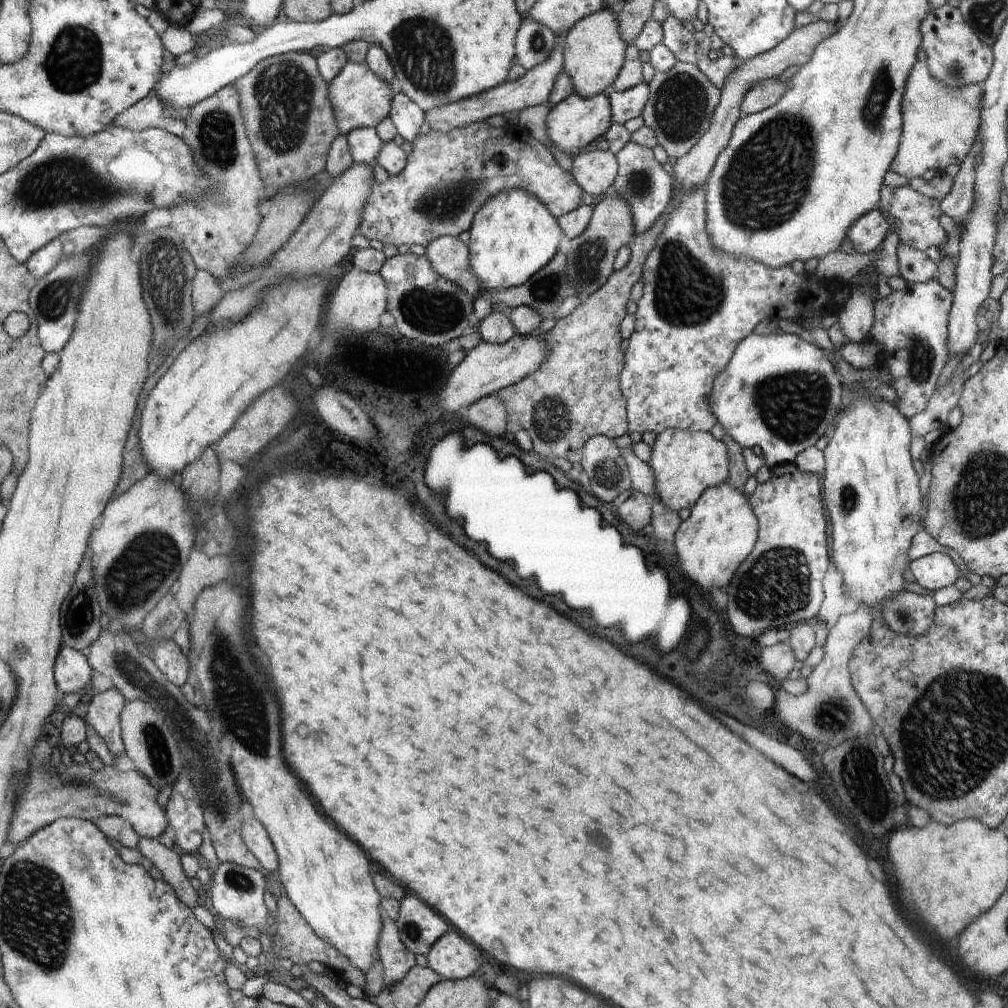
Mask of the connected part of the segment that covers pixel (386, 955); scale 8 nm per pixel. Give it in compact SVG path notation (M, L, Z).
M380 908L382 918L382 932L378 940L378 953L380 962L384 966L384 985L398 984L406 972L416 965L415 955L407 950L400 941L396 922Z

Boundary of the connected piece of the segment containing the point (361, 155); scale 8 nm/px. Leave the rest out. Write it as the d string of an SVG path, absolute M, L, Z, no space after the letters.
M375 128L355 129L347 134L347 142L356 165L372 165L384 146Z

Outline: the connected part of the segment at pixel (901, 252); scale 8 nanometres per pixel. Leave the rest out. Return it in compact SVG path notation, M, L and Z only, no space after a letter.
M899 242L897 248L901 278L908 284L926 283L937 276L937 266L924 251L914 250Z

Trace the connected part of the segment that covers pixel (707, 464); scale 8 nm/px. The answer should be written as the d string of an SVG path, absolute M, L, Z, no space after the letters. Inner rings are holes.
M666 428L656 436L656 442L651 448L651 458L648 466L654 474L654 490L664 510L680 512L682 509L692 509L697 504L698 498L706 488L718 486L727 482L729 469L729 453L722 441L716 439L712 432L686 432L686 430Z

